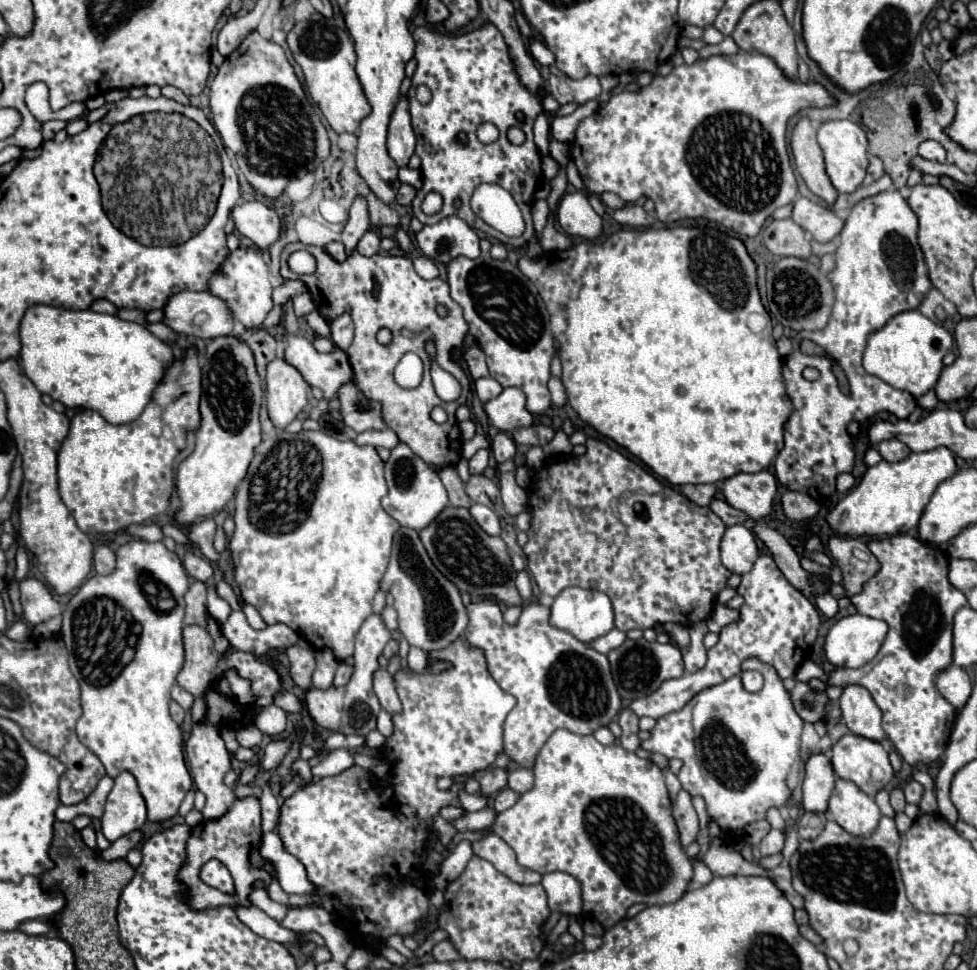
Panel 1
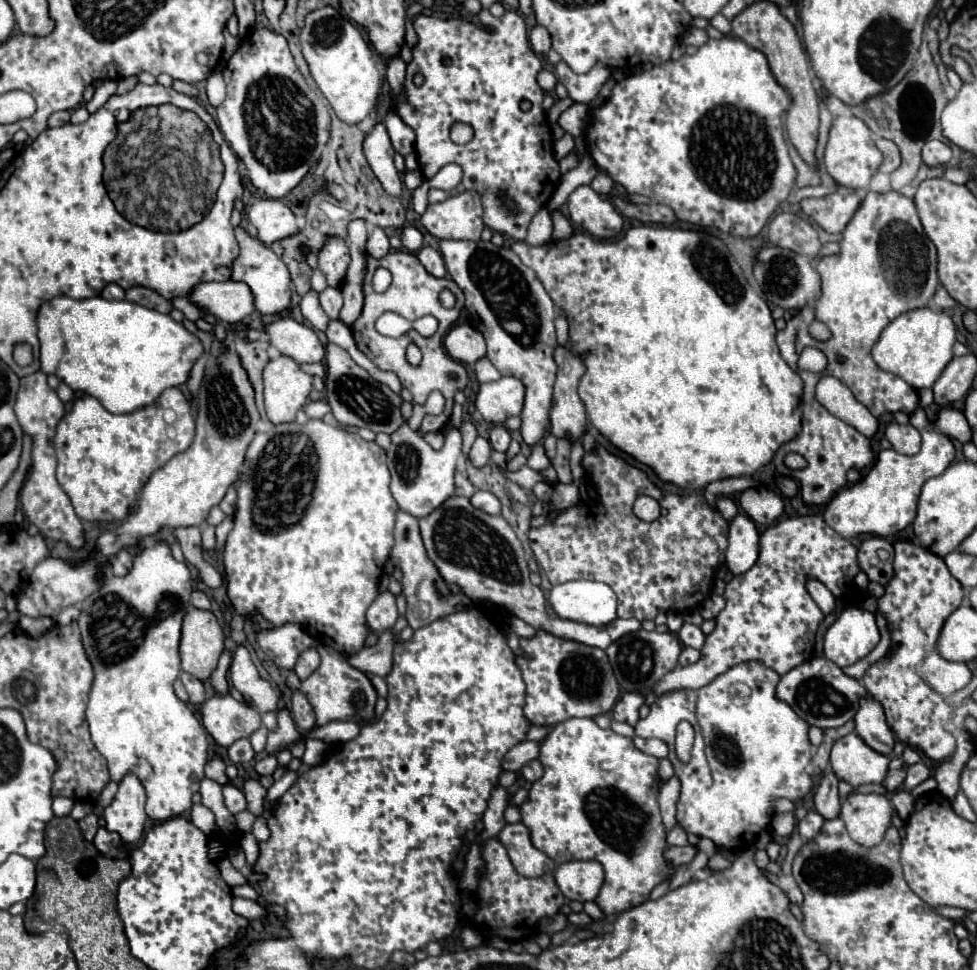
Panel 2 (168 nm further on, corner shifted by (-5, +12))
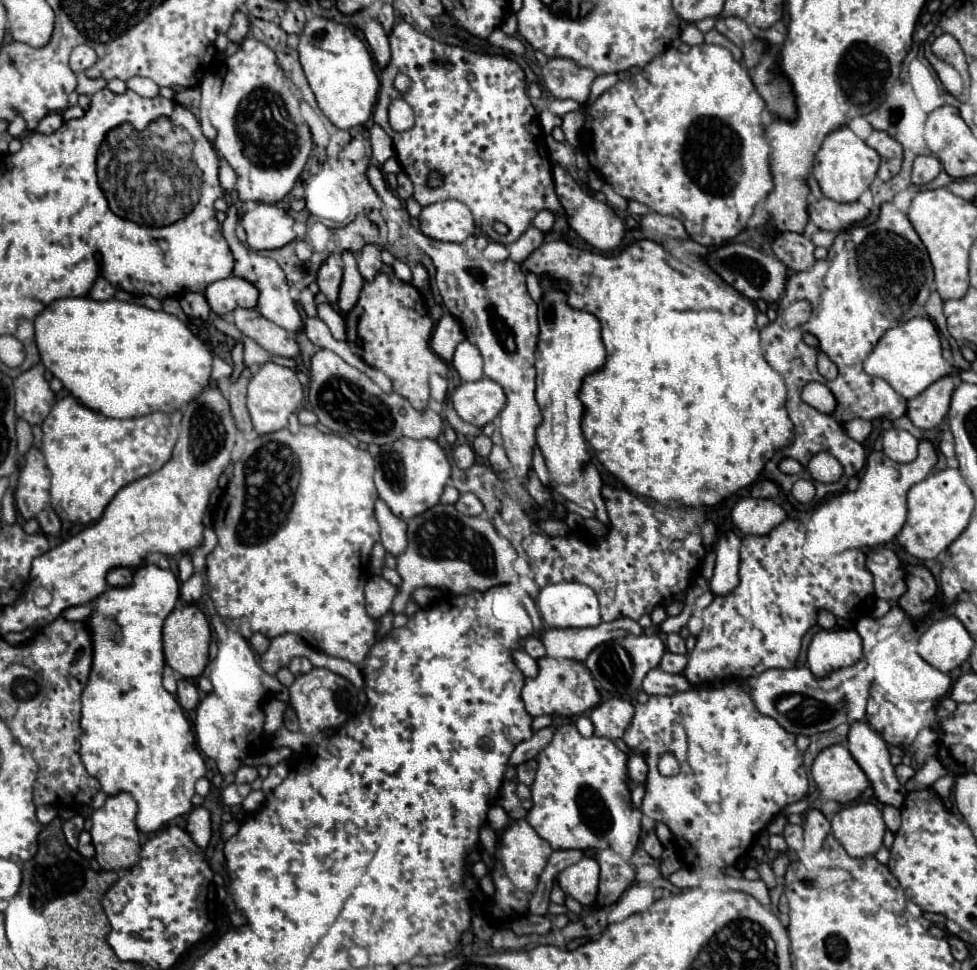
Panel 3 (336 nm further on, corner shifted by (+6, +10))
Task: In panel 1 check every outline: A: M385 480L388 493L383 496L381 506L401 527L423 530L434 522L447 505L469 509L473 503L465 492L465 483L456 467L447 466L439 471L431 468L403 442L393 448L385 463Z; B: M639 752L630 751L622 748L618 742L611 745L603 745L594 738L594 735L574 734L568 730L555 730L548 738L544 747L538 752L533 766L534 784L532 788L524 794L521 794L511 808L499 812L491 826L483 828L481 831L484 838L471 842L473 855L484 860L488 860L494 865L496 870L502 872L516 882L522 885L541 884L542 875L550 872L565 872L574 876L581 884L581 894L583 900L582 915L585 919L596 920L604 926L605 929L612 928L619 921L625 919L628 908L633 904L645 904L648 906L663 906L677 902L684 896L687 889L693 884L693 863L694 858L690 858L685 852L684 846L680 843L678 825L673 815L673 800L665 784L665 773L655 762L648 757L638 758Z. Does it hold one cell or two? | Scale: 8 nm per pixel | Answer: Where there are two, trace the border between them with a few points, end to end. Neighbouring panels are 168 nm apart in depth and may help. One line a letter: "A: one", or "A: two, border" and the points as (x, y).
A: two, border (439, 471), (437, 473), (445, 489), (448, 504)
B: two, border (485, 835), (489, 832), (495, 833), (514, 852), (521, 865), (541, 875)

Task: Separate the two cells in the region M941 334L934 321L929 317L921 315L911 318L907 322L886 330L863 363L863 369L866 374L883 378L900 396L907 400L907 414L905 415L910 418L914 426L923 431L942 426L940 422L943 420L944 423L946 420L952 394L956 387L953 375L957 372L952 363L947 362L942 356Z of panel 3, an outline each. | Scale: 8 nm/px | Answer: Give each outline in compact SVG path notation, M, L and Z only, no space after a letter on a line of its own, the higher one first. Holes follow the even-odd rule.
M925 315L911 318L894 328L889 328L863 363L869 376L883 378L907 401L926 390L930 384L946 375L955 375L952 363L942 356L941 334L933 320Z
M946 375L907 401L907 414L914 426L923 431L942 426L946 420L956 387L953 375Z

